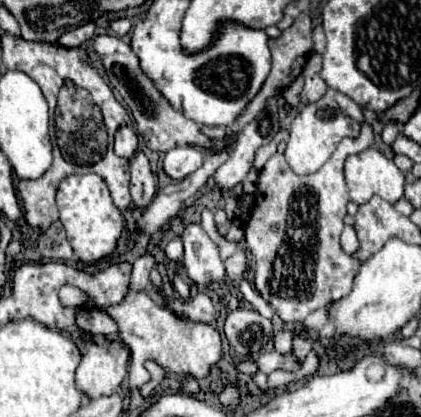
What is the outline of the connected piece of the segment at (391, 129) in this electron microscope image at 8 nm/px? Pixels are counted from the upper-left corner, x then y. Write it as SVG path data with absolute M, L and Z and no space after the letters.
M389 119L389 121L383 125L383 133L381 133L381 137L383 137L385 145L391 145L391 143L395 141L395 137L399 135L399 131L401 131L399 123L397 123L397 121L393 121L393 119Z

